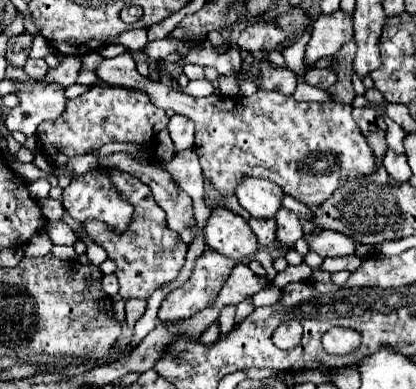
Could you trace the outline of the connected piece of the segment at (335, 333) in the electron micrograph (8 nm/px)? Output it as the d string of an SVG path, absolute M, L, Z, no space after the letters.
M331 327L321 337L323 351L327 355L349 355L359 349L361 335L355 329L349 327Z

